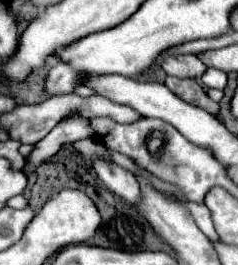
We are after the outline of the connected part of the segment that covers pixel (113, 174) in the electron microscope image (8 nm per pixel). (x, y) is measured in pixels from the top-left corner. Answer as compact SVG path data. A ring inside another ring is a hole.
M95 159L93 169L95 169L97 177L109 187L109 191L119 195L127 203L133 205L133 203L137 203L141 199L139 183L137 183L137 179L135 179L135 175L131 171L119 167L113 161L103 161L103 159Z

